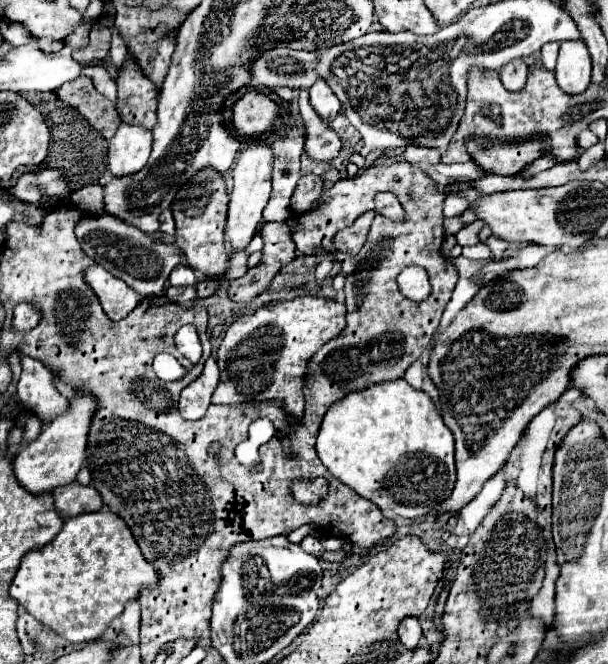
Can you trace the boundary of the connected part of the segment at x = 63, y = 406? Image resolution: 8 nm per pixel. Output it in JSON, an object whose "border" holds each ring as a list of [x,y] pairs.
{"border":[[[21,355],[23,373],[19,379],[17,395],[25,409],[37,413],[43,423],[53,421],[69,409],[69,399],[55,387],[53,373],[37,359]]]}

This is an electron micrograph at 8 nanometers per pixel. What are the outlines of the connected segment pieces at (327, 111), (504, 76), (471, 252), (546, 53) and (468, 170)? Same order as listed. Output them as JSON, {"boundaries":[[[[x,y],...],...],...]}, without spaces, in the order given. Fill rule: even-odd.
{"boundaries":[[[[317,81],[311,91],[311,107],[317,111],[317,115],[325,121],[325,123],[331,123],[337,115],[339,115],[339,109],[341,109],[341,103],[337,101],[337,97],[333,95],[333,91],[325,85],[325,81]]],[[[517,59],[517,61],[511,61],[509,65],[505,65],[505,69],[501,69],[499,75],[501,75],[501,81],[507,91],[521,91],[527,83],[529,69],[523,59]]],[[[477,243],[473,247],[463,247],[463,257],[469,257],[469,259],[489,259],[491,257],[491,249],[485,243]]],[[[551,41],[551,43],[545,43],[541,47],[541,63],[545,69],[553,71],[555,69],[555,61],[557,61],[557,51],[559,51],[559,43]]],[[[469,161],[469,163],[453,163],[453,165],[433,165],[435,171],[439,171],[439,175],[443,177],[463,177],[463,179],[469,179],[469,181],[477,181],[481,179],[483,175],[487,175],[483,171],[481,165],[477,165],[475,161]]]]}

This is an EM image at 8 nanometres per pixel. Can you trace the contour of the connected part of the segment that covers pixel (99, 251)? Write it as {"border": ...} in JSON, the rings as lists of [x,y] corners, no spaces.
{"border":[[[109,213],[85,217],[85,221],[77,223],[75,235],[81,241],[81,245],[89,257],[93,257],[99,265],[103,265],[111,275],[123,279],[141,297],[165,295],[163,285],[165,285],[171,269],[181,263],[177,247],[157,243],[151,239],[151,235],[143,233],[141,229],[137,229],[125,221],[119,221],[117,217],[111,217]]]}

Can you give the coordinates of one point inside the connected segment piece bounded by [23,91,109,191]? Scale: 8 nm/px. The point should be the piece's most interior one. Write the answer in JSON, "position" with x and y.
{"position":[76,147]}

